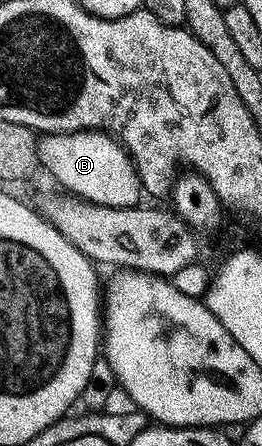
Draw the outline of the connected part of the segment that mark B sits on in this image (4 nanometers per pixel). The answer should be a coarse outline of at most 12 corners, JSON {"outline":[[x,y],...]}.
{"outline":[[52,133],[38,160],[67,194],[139,204],[134,162],[111,134]]}

